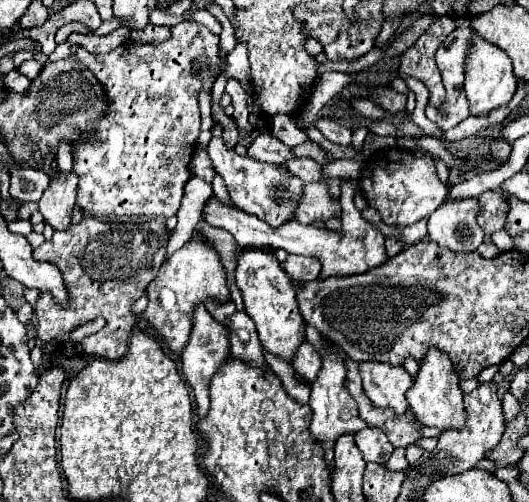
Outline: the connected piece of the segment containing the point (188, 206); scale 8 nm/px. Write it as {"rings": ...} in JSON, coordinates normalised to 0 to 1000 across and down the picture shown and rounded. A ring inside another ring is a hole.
{"rings":[[[365,353],[353,373],[350,373],[350,388],[335,424],[335,452],[323,464],[319,476],[319,492],[316,492],[316,512],[323,512],[331,500],[338,500],[365,468],[369,448],[380,440],[380,416],[384,404],[391,404],[391,396],[399,396],[403,380],[399,380],[399,365],[391,365],[380,353]]]}

